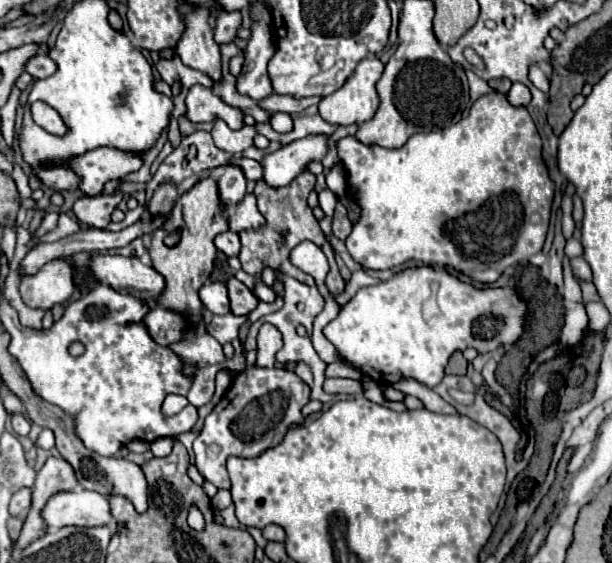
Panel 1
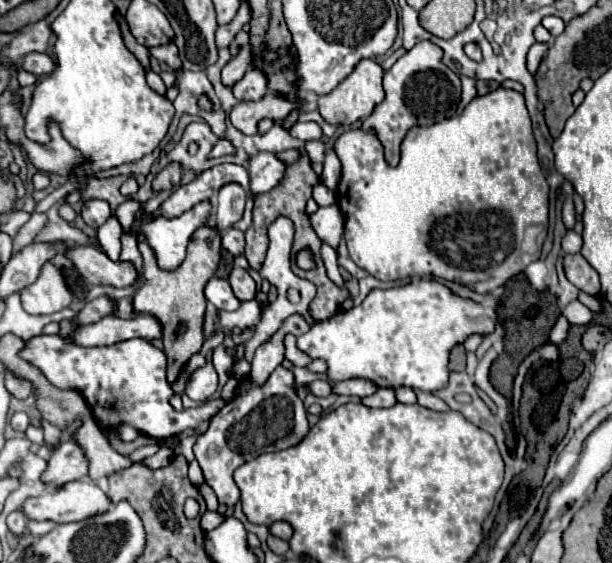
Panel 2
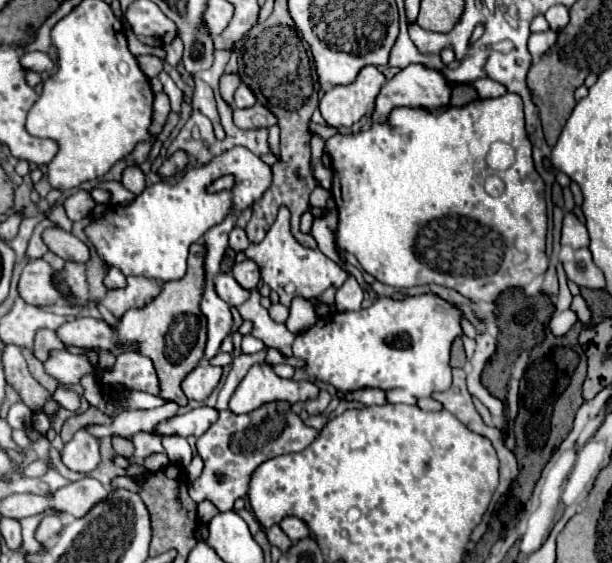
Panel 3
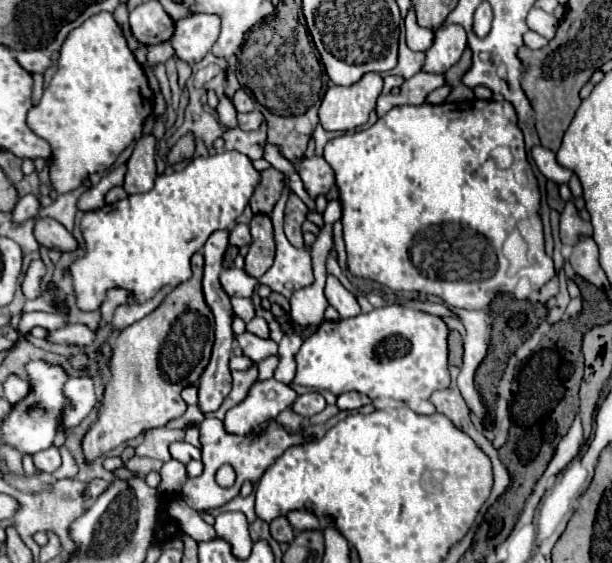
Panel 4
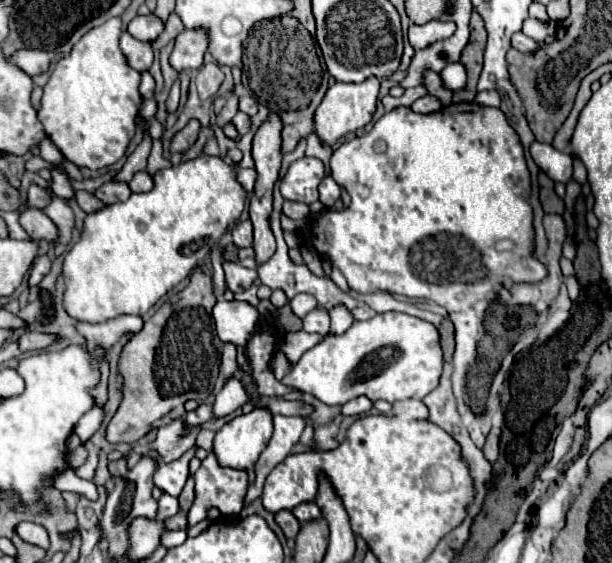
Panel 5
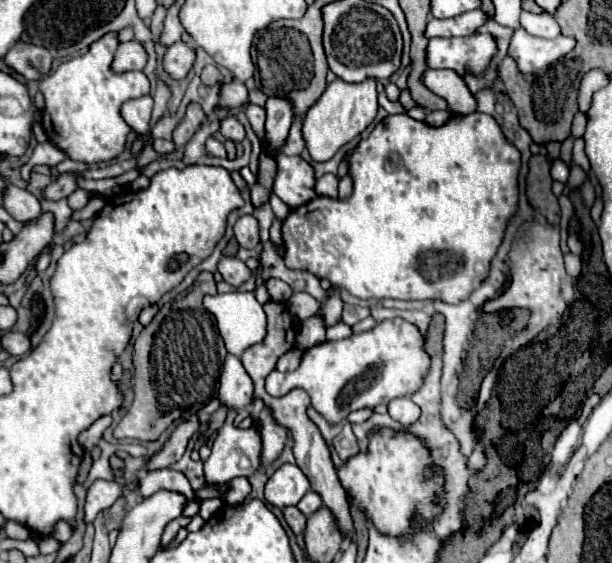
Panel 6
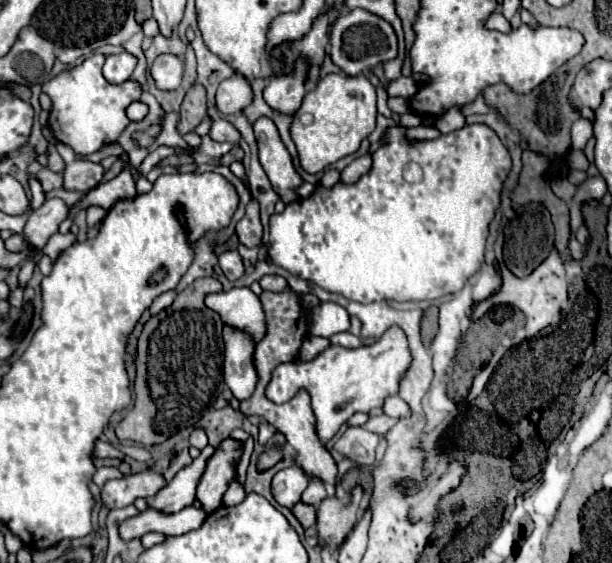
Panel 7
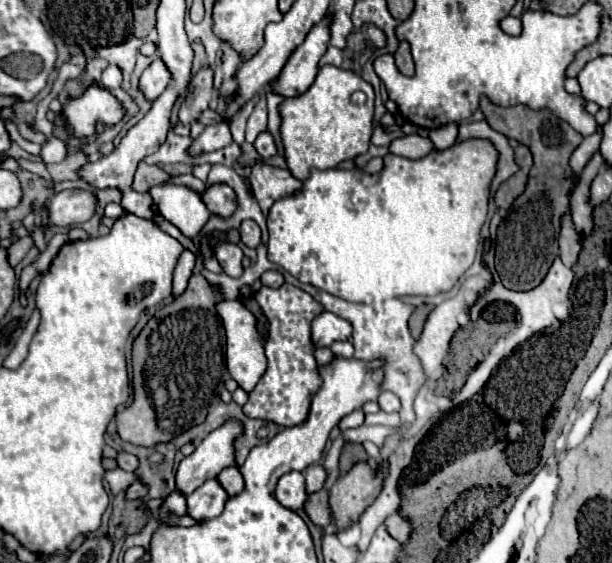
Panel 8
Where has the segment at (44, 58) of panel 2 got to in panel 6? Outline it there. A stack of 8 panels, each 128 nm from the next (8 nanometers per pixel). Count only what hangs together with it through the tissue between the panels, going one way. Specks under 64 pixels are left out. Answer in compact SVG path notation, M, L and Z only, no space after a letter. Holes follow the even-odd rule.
M16 42L8 54L6 54L6 64L14 68L18 74L22 74L26 80L40 80L50 72L52 56L46 48L26 44L26 42Z

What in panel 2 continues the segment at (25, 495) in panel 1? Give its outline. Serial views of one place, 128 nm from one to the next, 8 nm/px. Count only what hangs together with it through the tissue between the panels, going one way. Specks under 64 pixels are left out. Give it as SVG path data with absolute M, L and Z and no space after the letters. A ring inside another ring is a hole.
M20 510L10 512L10 516L8 516L8 528L14 534L22 534L26 530L26 524L28 524L28 518L24 516L24 512L20 512Z

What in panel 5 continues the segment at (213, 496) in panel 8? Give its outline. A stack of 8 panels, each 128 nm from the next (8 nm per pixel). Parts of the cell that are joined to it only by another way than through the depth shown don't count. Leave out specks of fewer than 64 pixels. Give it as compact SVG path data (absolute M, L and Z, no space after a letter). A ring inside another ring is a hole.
M254 408L252 412L248 414L240 414L236 418L232 418L230 422L226 422L218 432L216 432L216 438L214 438L214 452L218 456L218 462L222 466L232 466L232 468L244 468L248 470L249 485L255 481L255 464L258 462L258 456L260 452L266 448L272 432L270 432L270 426L272 426L272 414L268 408Z

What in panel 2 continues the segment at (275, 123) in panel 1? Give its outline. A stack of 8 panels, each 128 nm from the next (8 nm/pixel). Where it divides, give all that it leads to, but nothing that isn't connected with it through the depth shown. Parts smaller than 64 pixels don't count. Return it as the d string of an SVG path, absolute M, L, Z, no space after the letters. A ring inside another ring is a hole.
M296 122L288 128L288 134L300 140L318 140L322 138L322 130L316 122Z

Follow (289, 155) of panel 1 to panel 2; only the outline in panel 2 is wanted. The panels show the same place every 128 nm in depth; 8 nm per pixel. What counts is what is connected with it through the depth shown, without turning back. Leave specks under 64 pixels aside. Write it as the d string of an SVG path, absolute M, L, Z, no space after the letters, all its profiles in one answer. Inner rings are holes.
M258 152L250 160L250 188L254 194L272 190L286 176L286 164L272 152Z

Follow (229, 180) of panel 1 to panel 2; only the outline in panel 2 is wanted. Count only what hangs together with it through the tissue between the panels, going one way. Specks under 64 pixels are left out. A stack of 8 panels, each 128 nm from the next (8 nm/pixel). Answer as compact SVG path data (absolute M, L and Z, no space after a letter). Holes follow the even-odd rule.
M224 184L224 188L220 188L216 198L218 198L218 204L216 204L216 214L214 214L216 218L214 224L218 230L226 230L242 218L246 192L244 188L240 188L240 184Z

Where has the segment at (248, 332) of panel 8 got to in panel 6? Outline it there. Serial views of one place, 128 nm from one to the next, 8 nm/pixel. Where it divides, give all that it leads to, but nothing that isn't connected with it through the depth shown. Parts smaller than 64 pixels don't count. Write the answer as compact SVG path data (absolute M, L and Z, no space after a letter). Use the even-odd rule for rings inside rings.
M228 354L224 362L224 370L220 376L220 402L226 408L246 408L254 404L254 386L250 376L246 374L240 358Z

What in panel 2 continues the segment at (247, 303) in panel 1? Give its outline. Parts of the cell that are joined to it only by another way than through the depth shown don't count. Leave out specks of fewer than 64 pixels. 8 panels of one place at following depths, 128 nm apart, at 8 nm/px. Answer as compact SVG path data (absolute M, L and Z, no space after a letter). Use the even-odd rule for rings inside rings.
M234 268L228 280L230 280L230 286L232 286L234 296L240 302L248 302L248 300L254 300L256 298L256 284L254 284L254 280L250 278L250 274L246 270Z

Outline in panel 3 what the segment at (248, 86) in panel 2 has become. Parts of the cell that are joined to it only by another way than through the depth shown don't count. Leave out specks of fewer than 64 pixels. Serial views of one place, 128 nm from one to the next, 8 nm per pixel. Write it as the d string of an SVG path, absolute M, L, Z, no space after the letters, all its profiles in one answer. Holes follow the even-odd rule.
M240 84L234 94L234 106L236 108L250 108L256 104L256 96L252 96L252 90L246 84Z

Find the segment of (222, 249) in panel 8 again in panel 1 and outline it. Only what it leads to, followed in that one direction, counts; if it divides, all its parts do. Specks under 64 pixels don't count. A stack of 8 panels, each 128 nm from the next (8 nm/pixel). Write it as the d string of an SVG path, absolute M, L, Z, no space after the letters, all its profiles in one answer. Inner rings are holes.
M206 282L200 288L200 300L204 304L204 308L212 314L228 314L230 306L228 306L228 290L226 284L222 282Z

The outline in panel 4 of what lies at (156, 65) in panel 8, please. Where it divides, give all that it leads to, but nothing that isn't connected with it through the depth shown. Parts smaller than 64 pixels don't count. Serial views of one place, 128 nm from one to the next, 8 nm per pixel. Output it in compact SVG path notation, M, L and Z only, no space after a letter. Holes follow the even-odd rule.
M194 14L176 22L176 32L170 44L176 50L176 56L194 64L204 58L220 34L220 16L212 14Z

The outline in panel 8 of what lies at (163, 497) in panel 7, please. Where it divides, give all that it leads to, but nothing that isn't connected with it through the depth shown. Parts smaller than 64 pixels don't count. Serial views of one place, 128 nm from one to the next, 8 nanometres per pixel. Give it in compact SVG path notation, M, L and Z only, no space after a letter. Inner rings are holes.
M228 420L224 426L208 434L192 456L186 456L176 472L176 492L188 496L208 478L218 476L226 466L234 464L234 438L242 432L236 420Z

